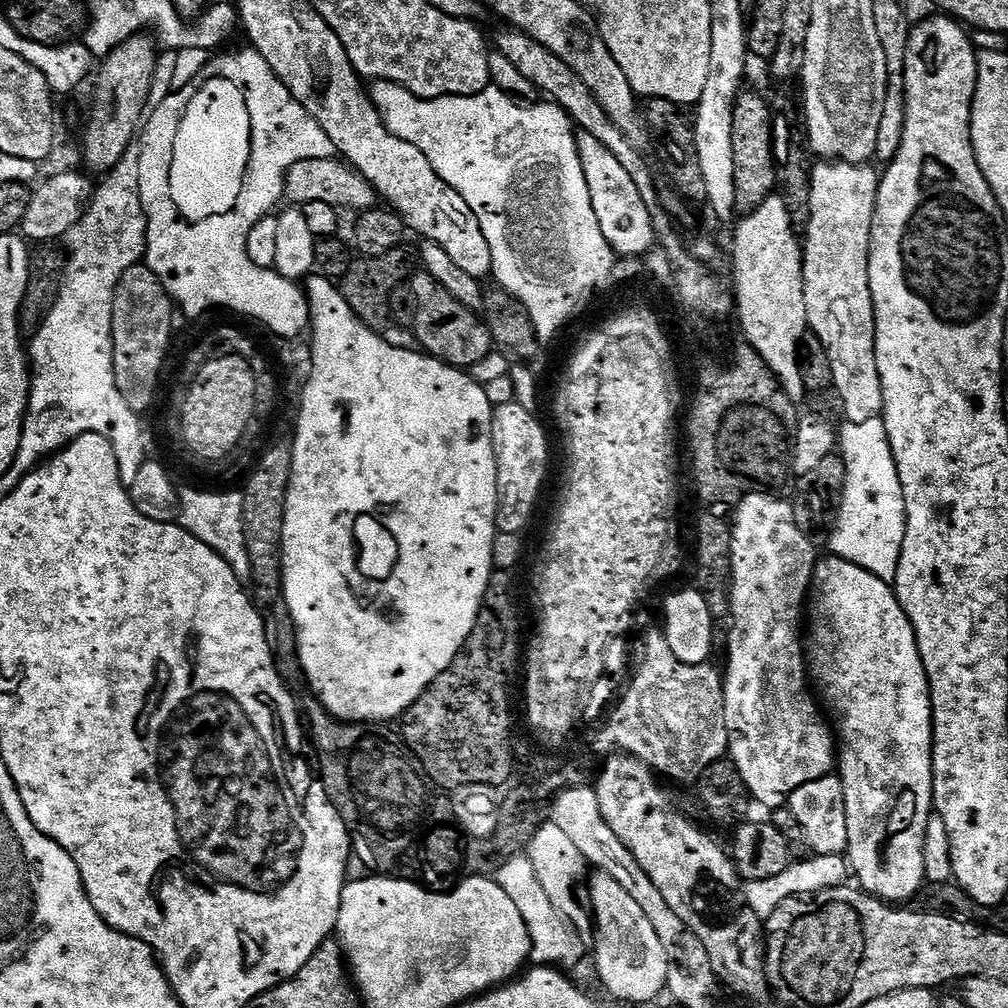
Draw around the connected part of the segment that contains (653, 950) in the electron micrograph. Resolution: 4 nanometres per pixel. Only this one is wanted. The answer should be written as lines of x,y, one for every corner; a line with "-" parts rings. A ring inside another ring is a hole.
602,871
595,875
592,880
592,912
596,915
596,972
610,995
628,1004
648,1004
667,989
666,950
662,950
662,942
658,942
658,934
654,926
650,926
646,913
638,910
638,902
634,902
634,898
614,882
614,878

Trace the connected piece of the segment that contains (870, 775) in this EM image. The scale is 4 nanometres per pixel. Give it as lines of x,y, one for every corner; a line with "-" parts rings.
825,555
817,559
816,568
812,571
810,603
806,608
806,671
810,677
815,695
828,707
827,715
832,715
834,736
838,741
838,775
846,798
846,830
848,831
848,850
846,859
853,877
857,876
859,887
868,895
885,902
908,902
912,895
925,887
924,878
924,839
928,819
934,814
932,803
932,694
928,690
928,675
918,650
916,635
910,618
905,614
896,596
893,585
882,582
874,574
862,570
862,566
846,562
841,556

